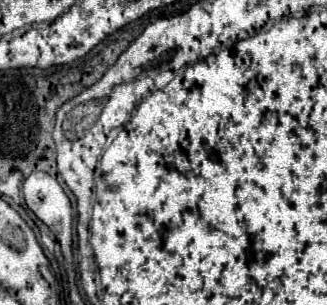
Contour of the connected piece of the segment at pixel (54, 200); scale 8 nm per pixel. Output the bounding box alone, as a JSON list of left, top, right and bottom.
[24,171,72,265]

